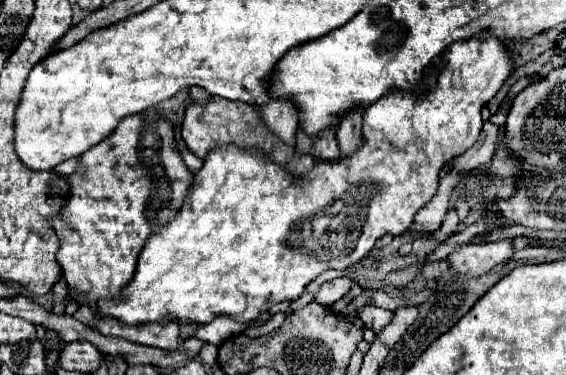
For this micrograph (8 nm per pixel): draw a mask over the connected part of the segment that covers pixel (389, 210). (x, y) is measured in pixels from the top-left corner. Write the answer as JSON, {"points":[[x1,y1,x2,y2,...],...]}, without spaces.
{"points":[[485,33,481,39,467,39,467,41,459,41,453,43,445,53,443,59,447,61,443,69,431,69,427,73,427,91,423,95,409,95,403,91,393,91,387,97,381,97,377,103,373,103,371,107,367,107,367,111,363,113,363,145,359,147,359,151,347,159,341,161,317,161,315,167,307,173,307,177,303,179,291,179,279,165,275,165,273,161,269,161,265,155,257,153,257,151,243,151,243,149,235,149,235,145,225,145,219,147,215,151,211,151,201,167,199,173,195,173,195,181,189,189,187,201,183,203,183,209,179,211,179,215,165,225,159,233,155,233,145,249,139,255,137,261,137,269,133,279,121,289,119,297,115,299,101,299,97,301,97,315,101,317,113,317,125,325,145,325,145,323,169,323,169,321,177,321,177,323,197,323,197,325,205,325,211,323,213,317,225,315,231,317,239,323,249,323,255,321,261,313,269,311,271,305,281,303,281,301,295,301,301,297,301,293,305,291,305,287,323,271,327,269,345,269,357,261,361,261,373,247,375,241,381,239,385,233,391,235,401,235,409,229,409,225,413,223,415,213,431,201,431,197,437,193,437,185,439,185,439,173,443,169,443,165,453,159,455,155,461,155,463,151,467,151,479,137,481,133,481,107,495,97,495,93,501,89,501,85,505,83,505,79,509,77,511,69,513,69,513,61,511,55,507,51,507,47,503,43,499,43,495,37,491,37,489,33]]}

